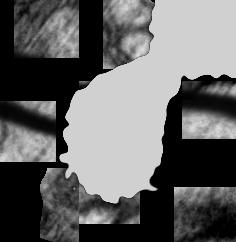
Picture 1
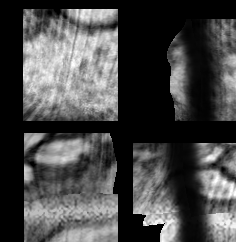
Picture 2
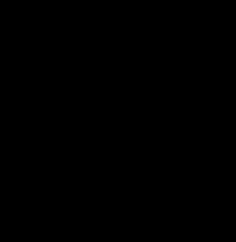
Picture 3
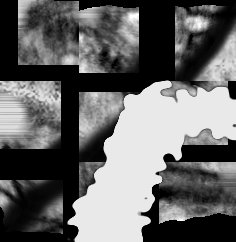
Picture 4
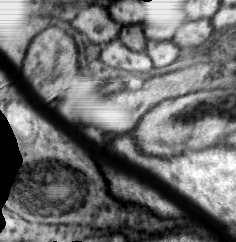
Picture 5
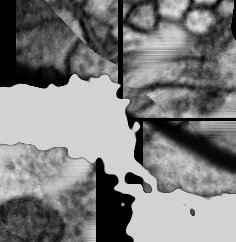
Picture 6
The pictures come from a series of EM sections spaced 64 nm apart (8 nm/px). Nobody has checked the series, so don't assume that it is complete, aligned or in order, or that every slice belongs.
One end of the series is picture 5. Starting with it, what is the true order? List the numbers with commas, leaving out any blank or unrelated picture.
5, 6, 2, 1, 4

